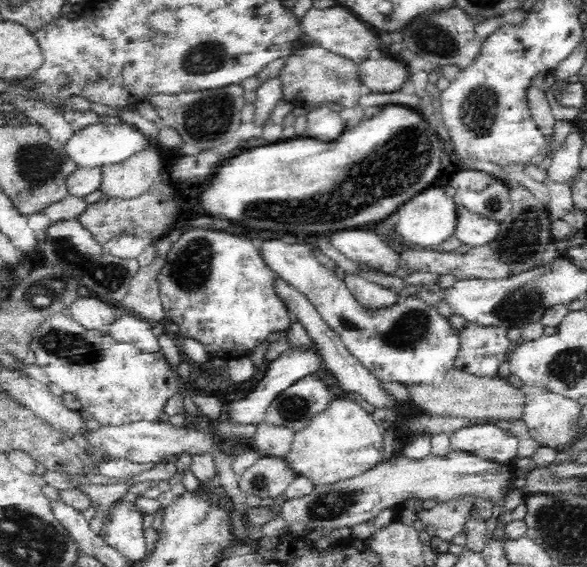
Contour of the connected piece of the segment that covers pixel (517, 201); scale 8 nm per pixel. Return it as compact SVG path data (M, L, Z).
M510 185L509 196L512 202L510 213L499 222L499 233L496 239L485 247L474 245L466 253L438 252L433 249L414 249L402 252L399 257L398 270L412 269L415 273L428 272L436 275L454 275L462 280L502 280L518 273L543 265L544 251L554 243L551 234L551 217L546 210L546 201L541 202L525 187Z

